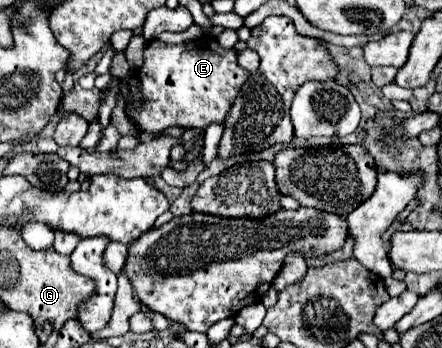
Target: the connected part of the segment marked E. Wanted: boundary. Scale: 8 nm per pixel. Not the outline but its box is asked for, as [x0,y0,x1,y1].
[130,36,250,134]

